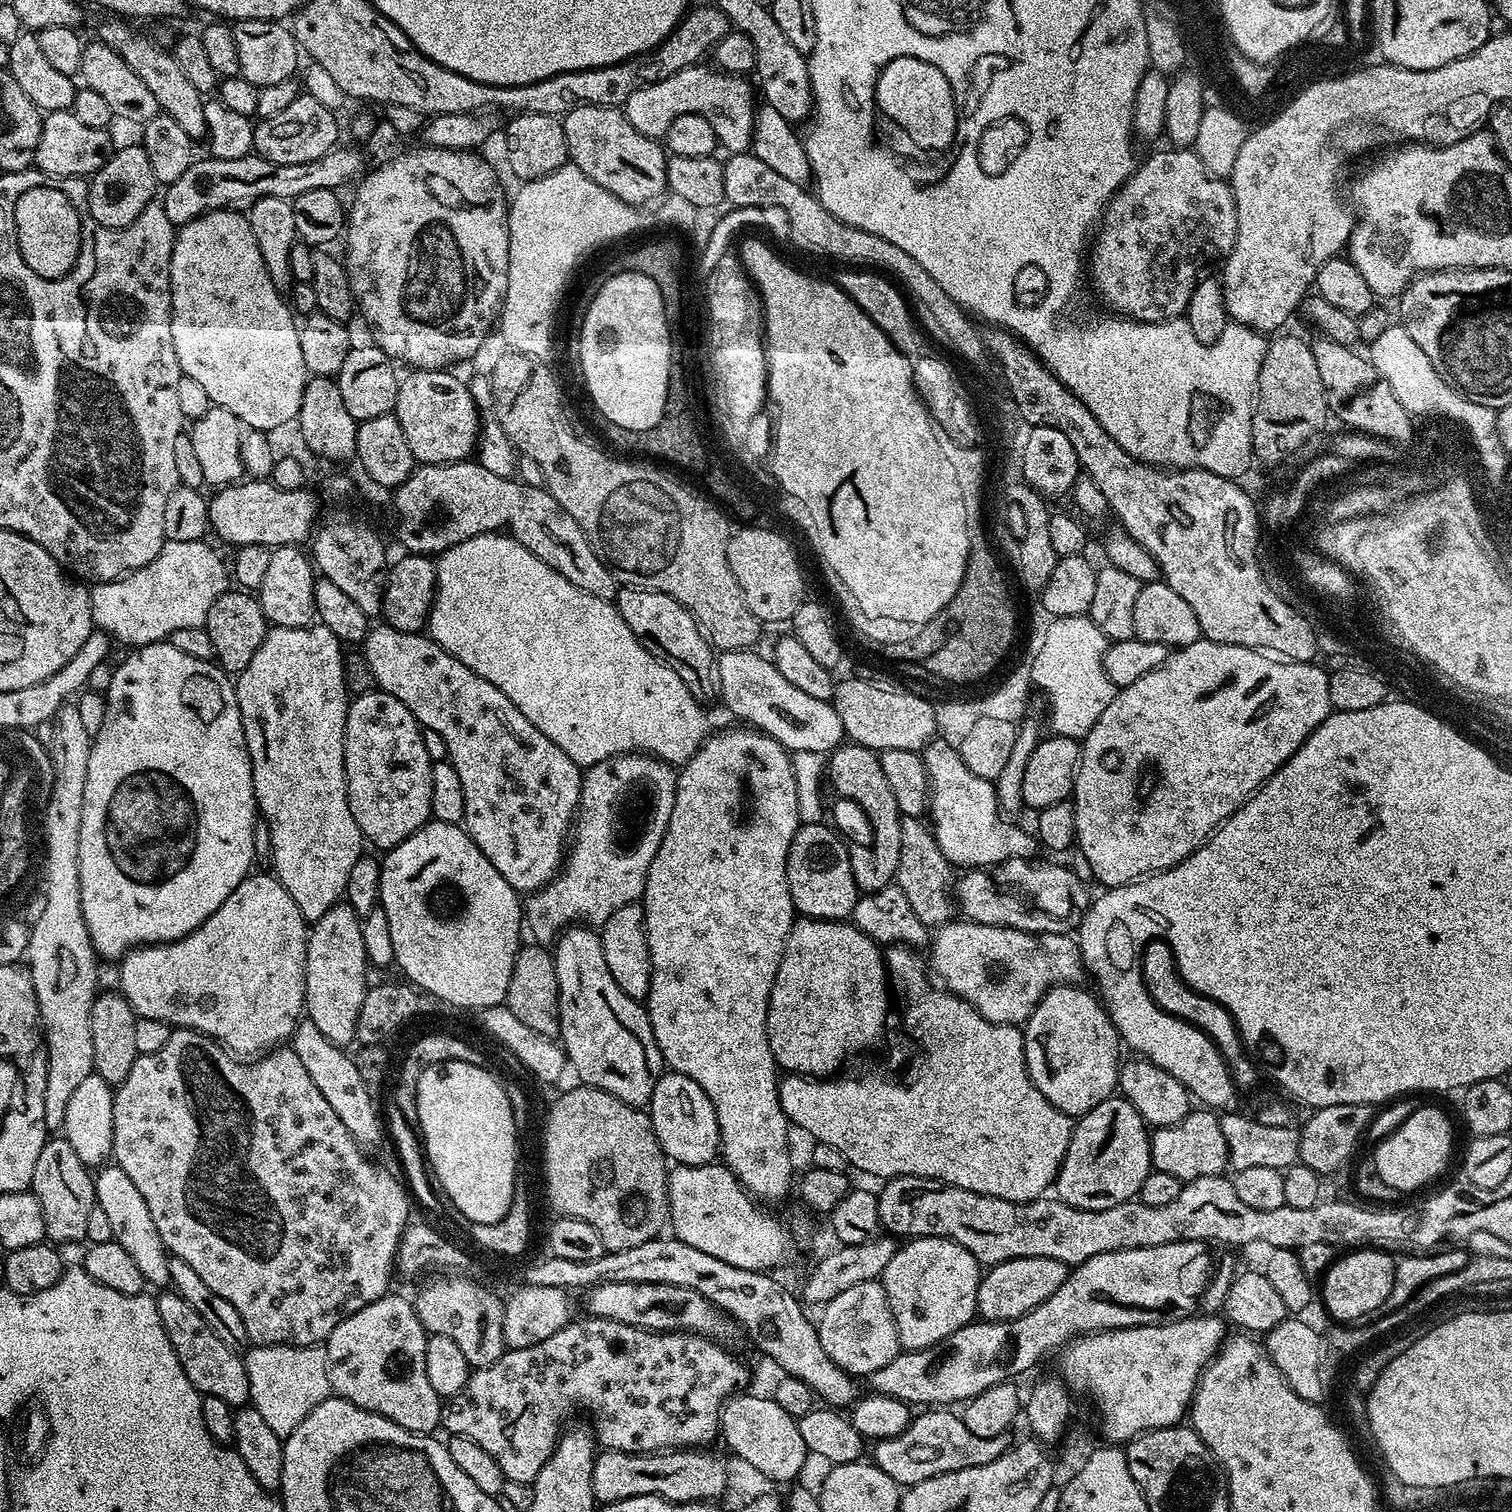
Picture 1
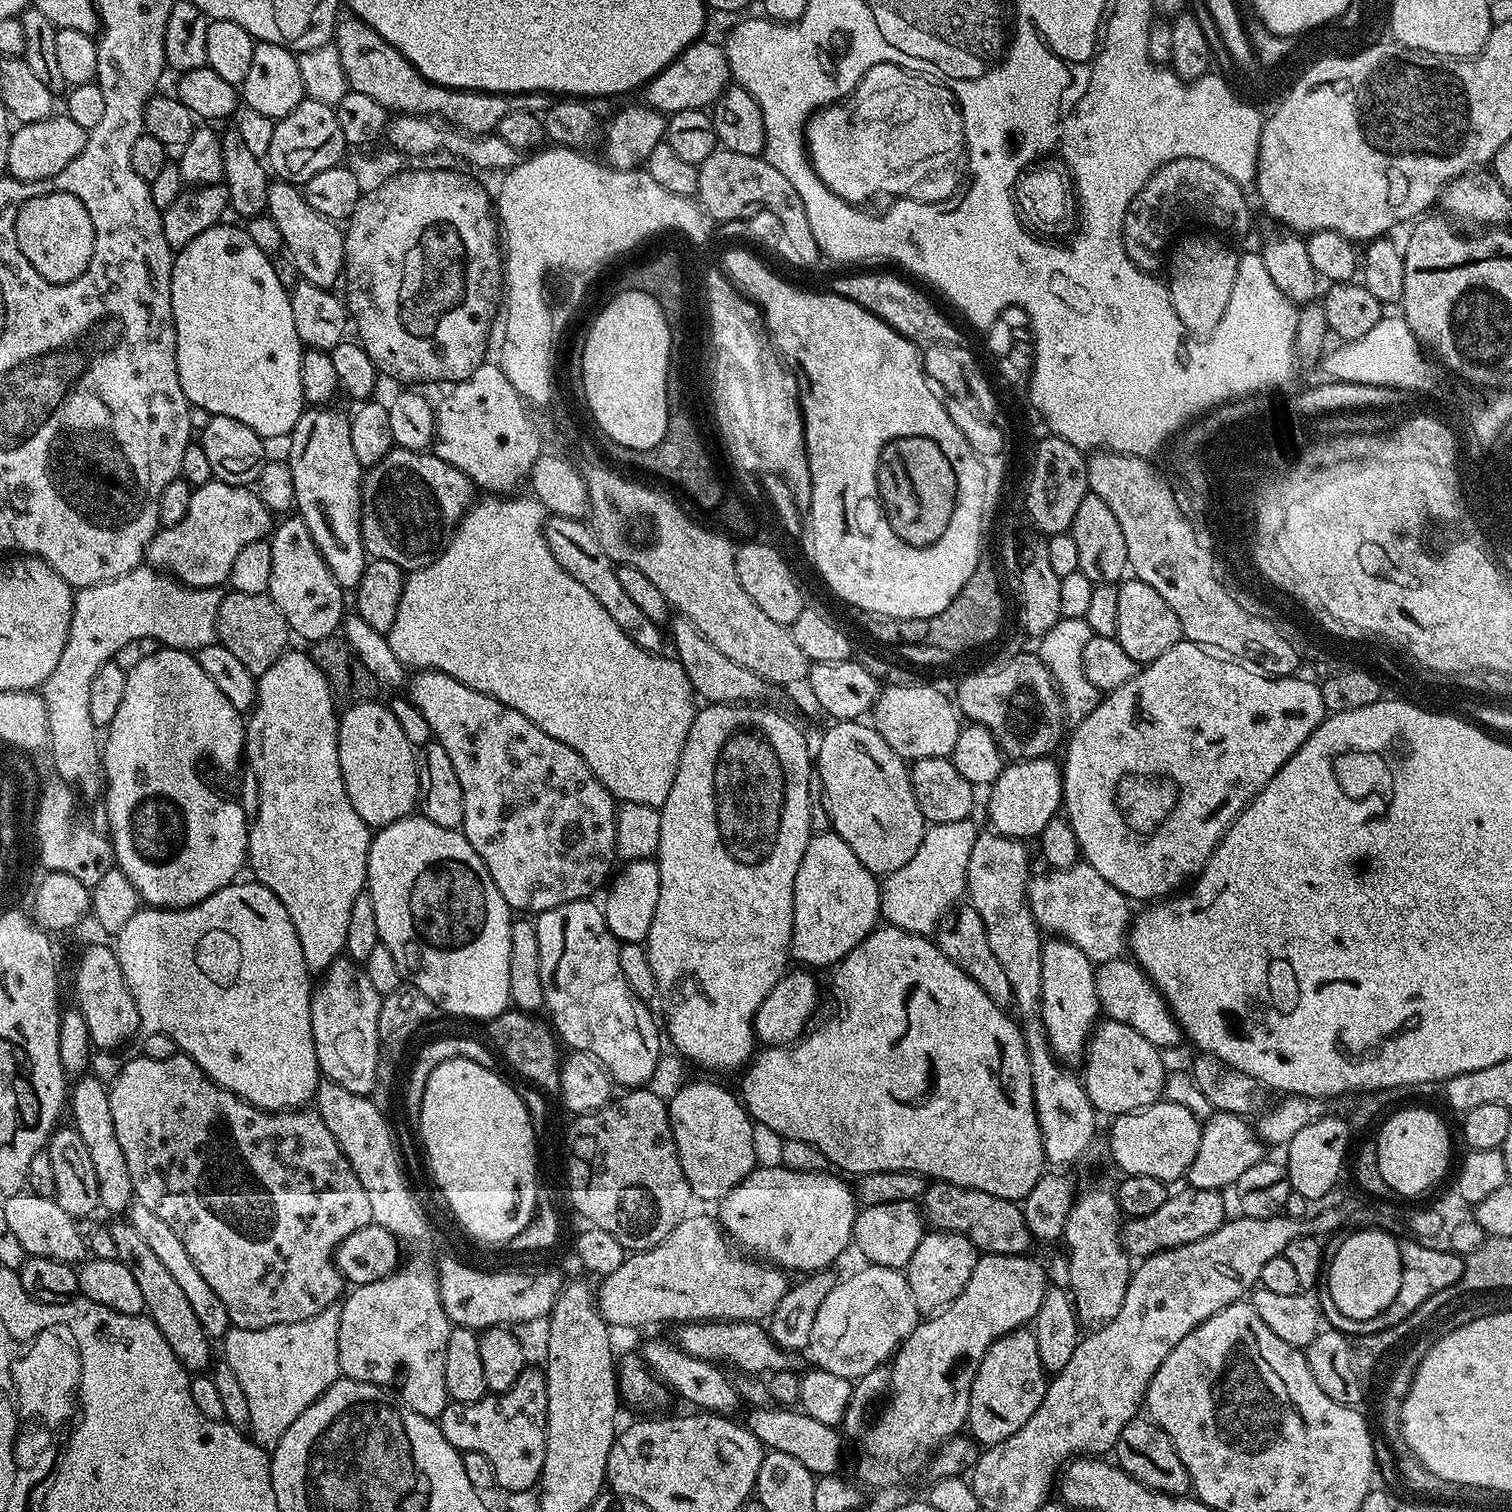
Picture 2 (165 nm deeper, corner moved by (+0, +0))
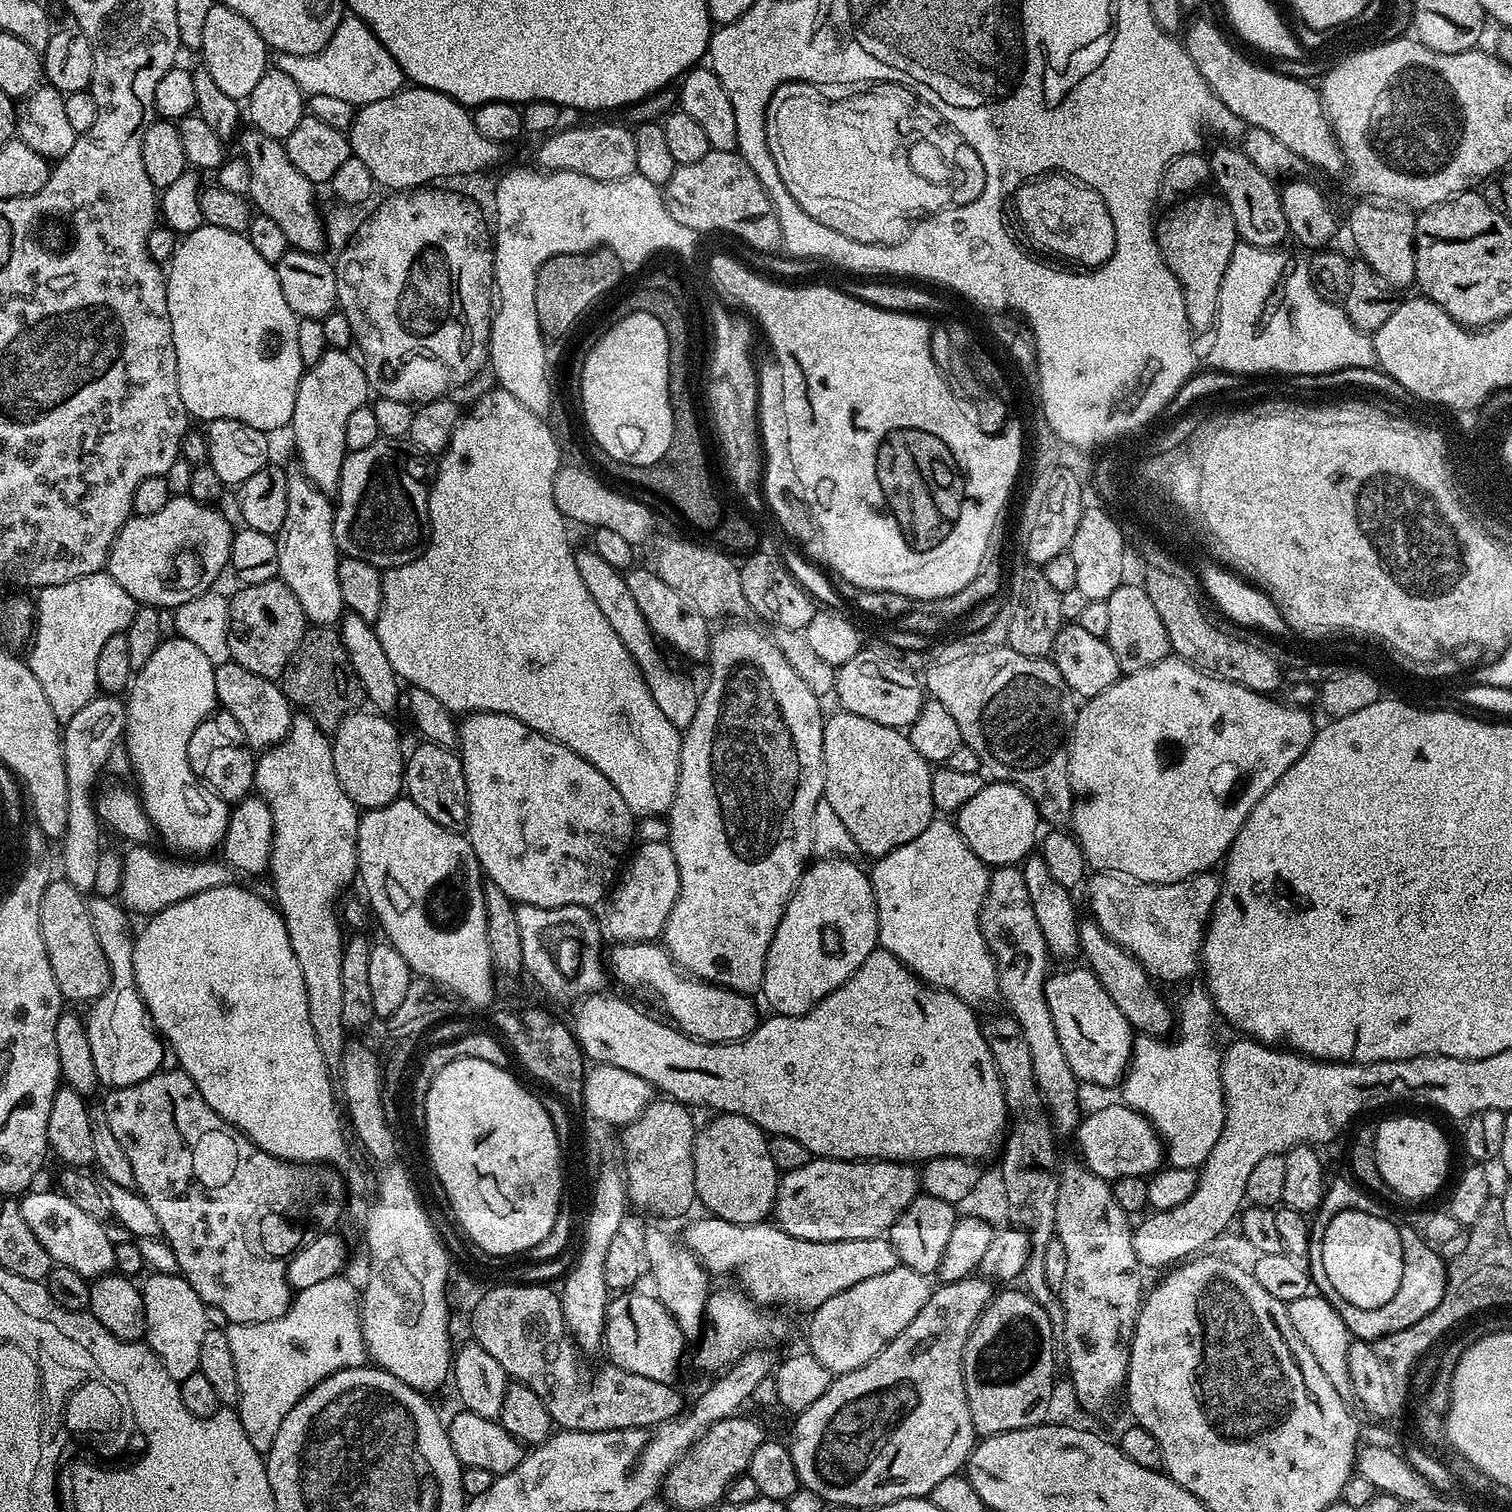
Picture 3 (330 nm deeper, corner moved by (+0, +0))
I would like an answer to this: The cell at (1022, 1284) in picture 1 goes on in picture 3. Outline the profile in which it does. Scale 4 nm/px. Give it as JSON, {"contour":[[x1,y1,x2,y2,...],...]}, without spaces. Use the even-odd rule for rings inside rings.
{"contour":[[979,1274,955,1280,952,1284,941,1283,939,1286,933,1287,926,1306,922,1306,922,1310,918,1310,914,1322,910,1322,910,1326,906,1326,906,1330,902,1330,902,1334,898,1334,898,1338,894,1338,894,1342,890,1342,877,1356,870,1358,870,1362,866,1362,866,1366,858,1366,858,1370,839,1373,826,1390,826,1394,822,1394,822,1398,818,1398,818,1402,806,1406,806,1410,795,1417,796,1425,792,1428,790,1447,794,1470,798,1470,801,1485,814,1490,814,1494,818,1494,820,1499,829,1505,841,1504,842,1506,854,1506,857,1510,864,1510,864,1508,874,1510,878,1506,895,1500,931,1497,934,1486,938,1486,938,1482,942,1482,942,1478,957,1475,967,1465,968,1456,978,1443,978,1433,974,1426,974,1418,970,1418,970,1402,966,1398,966,1386,964,1385,964,1367,962,1366,964,1347,968,1341,968,1335,972,1332,972,1327,978,1322,978,1318,984,1312,984,1307,988,1305,988,1301,992,1299,993,1295,993,1285]]}

